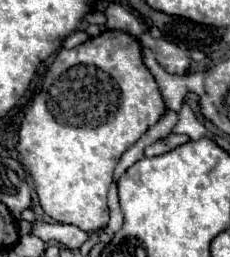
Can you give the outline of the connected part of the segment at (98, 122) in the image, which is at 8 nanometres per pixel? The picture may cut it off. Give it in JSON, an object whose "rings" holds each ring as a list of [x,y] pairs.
{"rings":[[[106,30],[72,50],[62,48],[46,72],[40,94],[22,120],[18,142],[22,164],[34,180],[34,190],[44,212],[56,222],[72,224],[86,232],[104,228],[108,224],[106,194],[120,156],[152,128],[164,112],[166,104],[158,84],[144,66],[142,46],[132,34],[124,30]]]}

